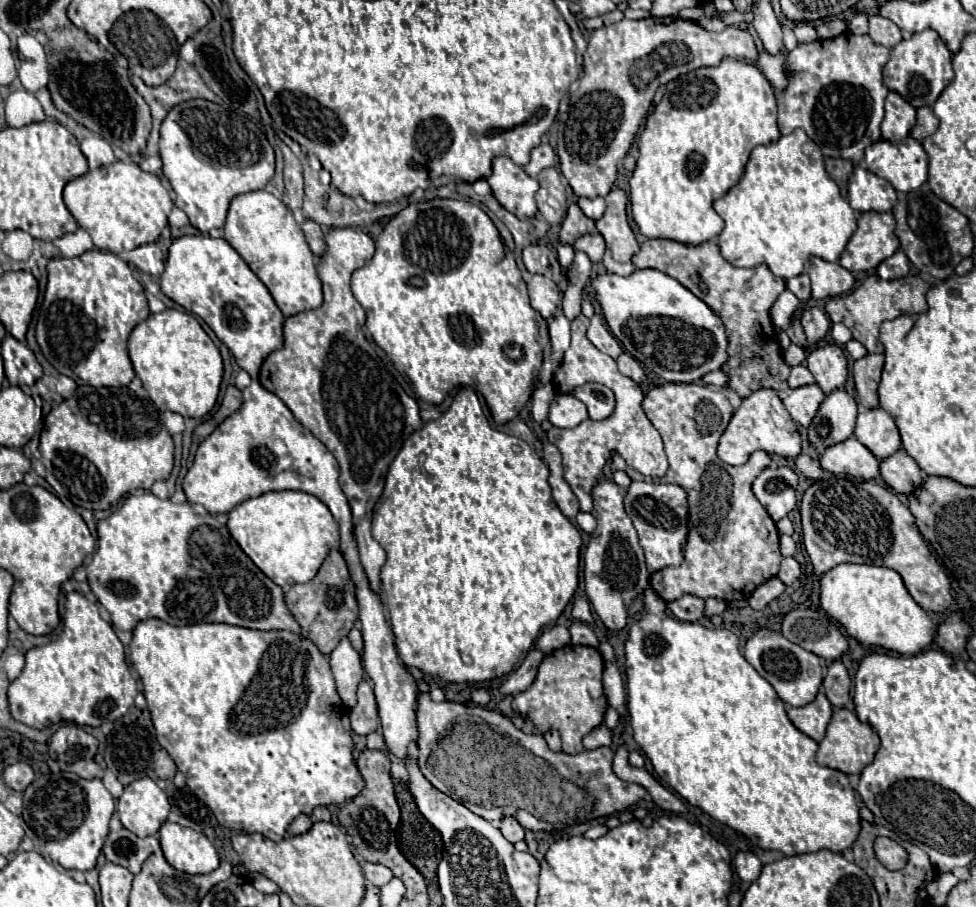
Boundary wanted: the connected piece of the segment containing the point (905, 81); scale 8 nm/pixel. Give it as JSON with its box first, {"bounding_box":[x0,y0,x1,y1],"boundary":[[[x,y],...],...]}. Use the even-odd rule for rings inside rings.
{"bounding_box":[883,29,955,107],"boundary":[[[925,29],[909,39],[903,39],[891,49],[891,59],[883,69],[883,77],[885,85],[903,95],[913,107],[933,107],[941,91],[955,77],[951,67],[951,51],[933,29]]]}

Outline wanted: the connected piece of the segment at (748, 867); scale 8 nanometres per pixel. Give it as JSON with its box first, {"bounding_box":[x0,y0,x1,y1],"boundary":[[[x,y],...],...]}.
{"bounding_box":[733,853,761,883],"boundary":[[[737,853],[733,857],[733,866],[737,875],[749,883],[755,881],[755,877],[761,873],[761,861],[755,853]]]}

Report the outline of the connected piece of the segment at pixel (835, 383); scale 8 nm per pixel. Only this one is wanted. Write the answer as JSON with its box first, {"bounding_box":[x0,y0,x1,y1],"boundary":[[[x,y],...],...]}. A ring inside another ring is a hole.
{"bounding_box":[805,343,847,393],"boundary":[[[835,343],[811,349],[805,365],[825,393],[843,387],[847,381],[847,359],[843,349]]]}

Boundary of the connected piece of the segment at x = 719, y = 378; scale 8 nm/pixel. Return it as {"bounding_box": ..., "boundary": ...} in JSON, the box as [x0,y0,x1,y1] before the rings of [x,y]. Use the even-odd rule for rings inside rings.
{"bounding_box":[701,371,727,389],"boundary":[[[715,371],[715,373],[707,373],[707,375],[701,377],[701,383],[707,385],[707,387],[723,389],[723,385],[727,383],[727,375],[725,375],[725,373],[719,373],[719,371]]]}

